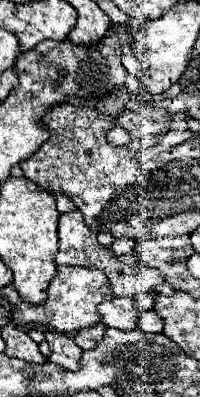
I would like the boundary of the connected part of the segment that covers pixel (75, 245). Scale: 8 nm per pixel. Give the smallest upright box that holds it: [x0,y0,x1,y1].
[55,210,165,296]

